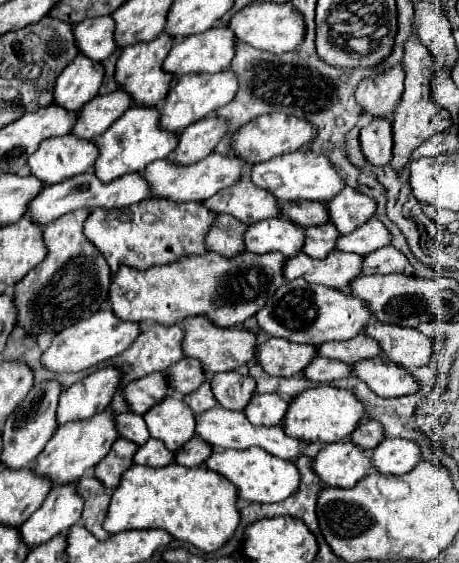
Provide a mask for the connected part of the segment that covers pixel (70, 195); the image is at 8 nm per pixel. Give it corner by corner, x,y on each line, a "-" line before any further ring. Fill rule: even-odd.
84,172
78,176
72,176
68,180
62,180
60,184
52,184
48,188
42,190
42,194
38,194
30,204
28,210
32,214
32,220
40,226
50,224
52,220
78,210
78,208
122,208
122,206
130,206
136,204
140,200
148,198
148,180
144,180
142,172
132,172
132,176
120,176
120,180
112,180
112,184
100,184
100,180
96,180
96,176
92,176
92,172

